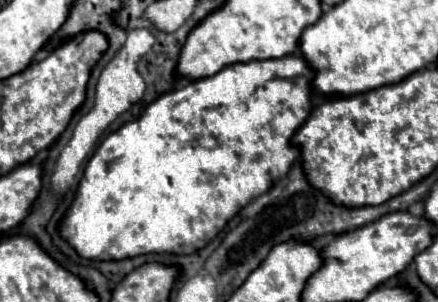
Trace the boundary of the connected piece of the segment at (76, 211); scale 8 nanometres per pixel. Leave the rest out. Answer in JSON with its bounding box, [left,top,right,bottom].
[61,55,313,259]

